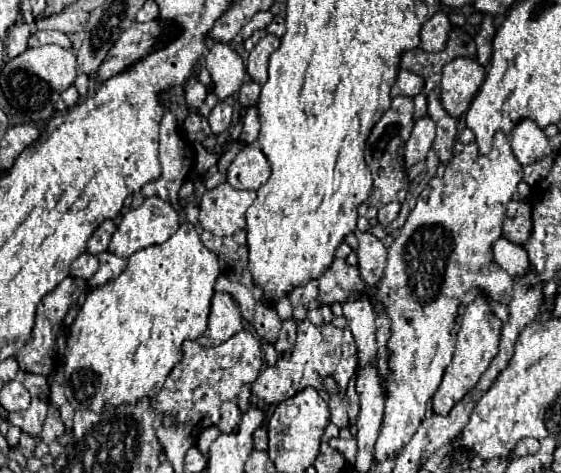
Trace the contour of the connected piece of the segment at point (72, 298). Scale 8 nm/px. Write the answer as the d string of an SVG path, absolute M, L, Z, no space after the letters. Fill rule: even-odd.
M65 277L51 293L47 293L41 303L37 305L37 315L35 315L35 325L33 325L33 333L29 343L21 349L21 353L17 355L19 361L19 369L25 373L39 373L39 375L49 375L53 371L53 357L55 357L55 339L59 335L59 327L63 325L65 313L77 303L79 295L85 289L85 281L79 279L79 283L75 283L77 277Z

